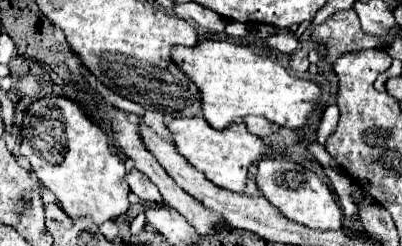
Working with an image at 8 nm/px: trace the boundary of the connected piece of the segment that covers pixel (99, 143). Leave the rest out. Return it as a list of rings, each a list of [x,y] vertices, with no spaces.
[[[46,95],[32,101],[28,111],[24,113],[20,137],[22,137],[20,155],[30,159],[30,165],[36,177],[56,195],[58,203],[70,217],[92,217],[96,225],[102,225],[104,221],[114,219],[128,211],[130,187],[124,179],[126,177],[124,161],[114,151],[114,145],[110,143],[108,133],[88,113],[84,113],[78,101],[66,95]]]

